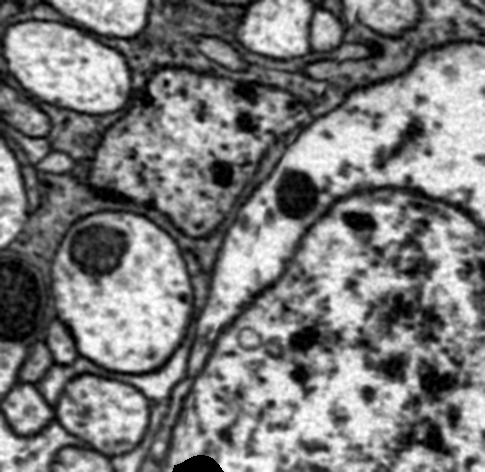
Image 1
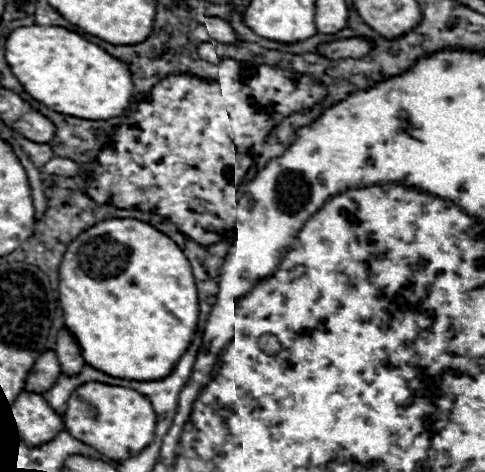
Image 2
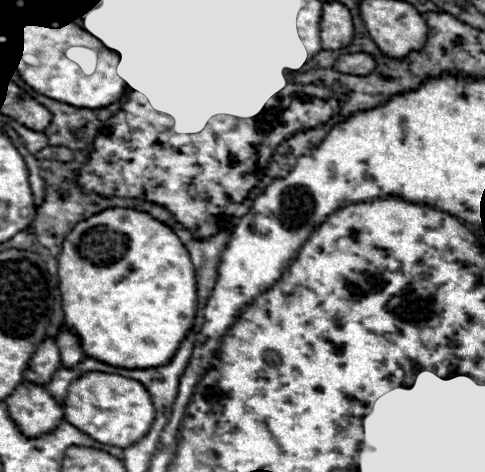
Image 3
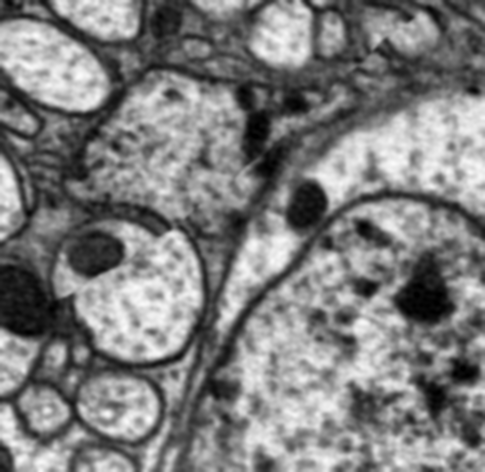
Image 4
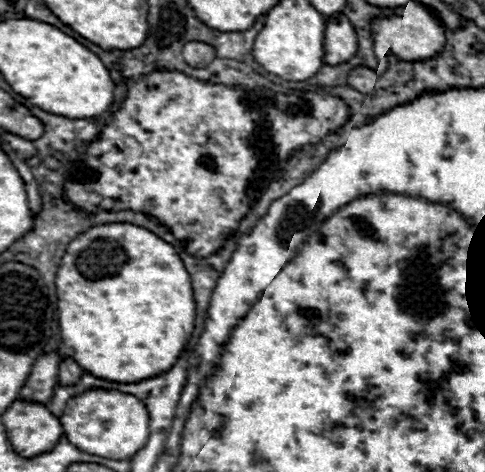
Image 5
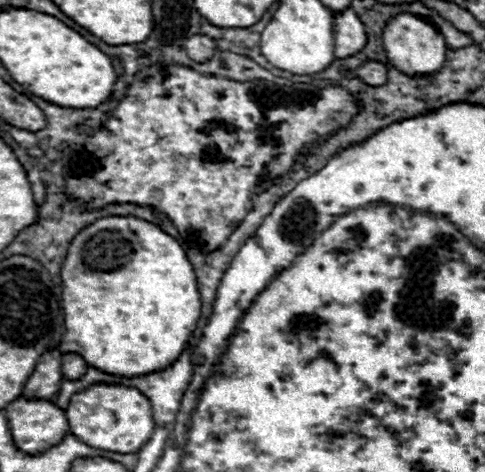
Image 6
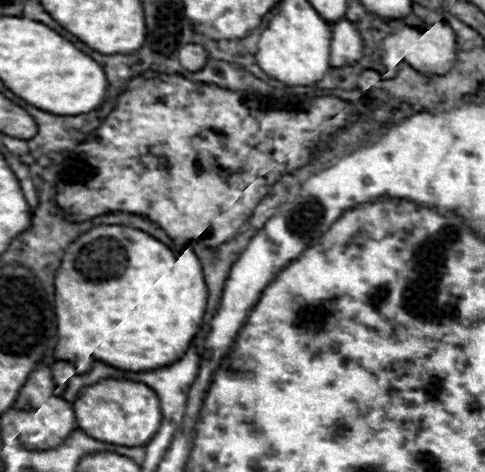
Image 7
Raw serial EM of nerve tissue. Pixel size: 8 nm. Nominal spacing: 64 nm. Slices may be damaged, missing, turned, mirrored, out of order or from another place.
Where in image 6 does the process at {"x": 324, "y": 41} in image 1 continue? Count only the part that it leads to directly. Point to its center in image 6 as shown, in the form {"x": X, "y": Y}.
{"x": 350, "y": 36}

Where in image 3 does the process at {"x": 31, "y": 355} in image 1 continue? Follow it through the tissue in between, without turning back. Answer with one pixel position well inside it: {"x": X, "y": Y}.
{"x": 46, "y": 361}

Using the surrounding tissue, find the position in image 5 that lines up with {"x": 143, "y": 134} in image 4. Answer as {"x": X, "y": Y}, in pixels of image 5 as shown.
{"x": 148, "y": 137}

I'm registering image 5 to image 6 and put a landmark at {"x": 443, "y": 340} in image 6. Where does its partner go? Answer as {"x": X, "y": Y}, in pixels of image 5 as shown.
{"x": 447, "y": 331}

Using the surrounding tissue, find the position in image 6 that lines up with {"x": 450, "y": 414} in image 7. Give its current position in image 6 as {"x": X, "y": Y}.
{"x": 443, "y": 421}

